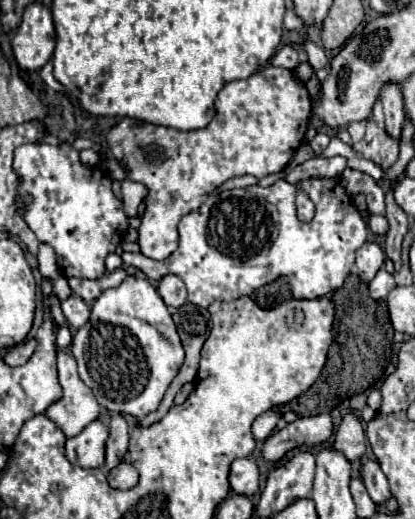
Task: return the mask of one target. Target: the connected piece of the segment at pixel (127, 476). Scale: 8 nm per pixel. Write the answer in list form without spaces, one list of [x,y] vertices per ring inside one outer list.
[[[119,463],[117,467],[109,469],[109,473],[107,473],[107,481],[115,489],[131,489],[131,487],[135,487],[137,479],[139,479],[139,473],[135,471],[135,467],[131,463]]]

